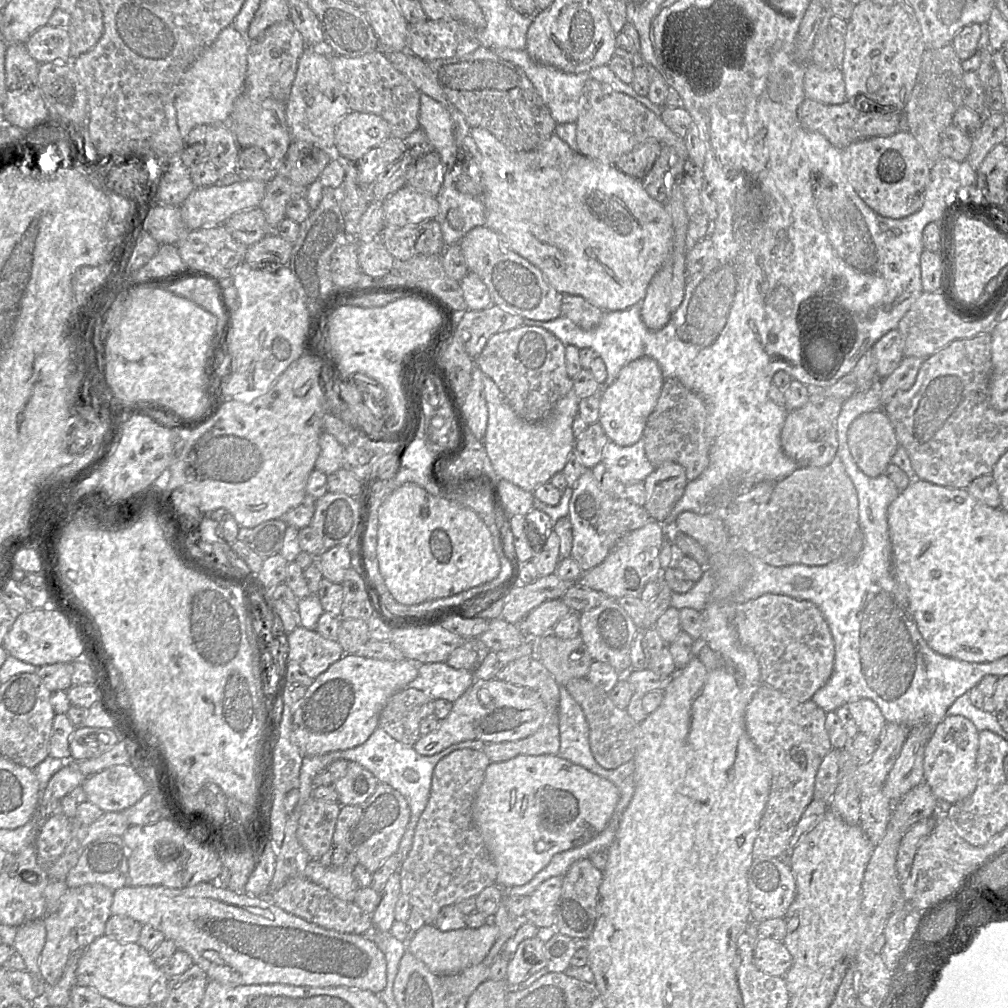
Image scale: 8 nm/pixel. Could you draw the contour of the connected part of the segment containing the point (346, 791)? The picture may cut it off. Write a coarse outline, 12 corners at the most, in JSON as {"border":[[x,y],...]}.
{"border":[[349,761],[332,785],[342,806],[363,803],[378,783],[369,770]]}

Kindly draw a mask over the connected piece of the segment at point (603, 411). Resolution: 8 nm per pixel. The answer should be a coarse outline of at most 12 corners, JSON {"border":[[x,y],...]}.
{"border":[[648,356],[624,366],[600,396],[598,423],[631,446],[664,377]]}

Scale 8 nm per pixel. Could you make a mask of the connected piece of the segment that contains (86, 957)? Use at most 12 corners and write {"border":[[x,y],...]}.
{"border":[[102,935],[80,986],[129,1007],[161,1005],[169,977],[139,943]]}

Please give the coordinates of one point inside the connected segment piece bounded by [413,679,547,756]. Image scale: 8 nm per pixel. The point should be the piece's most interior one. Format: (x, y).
(493, 711)

